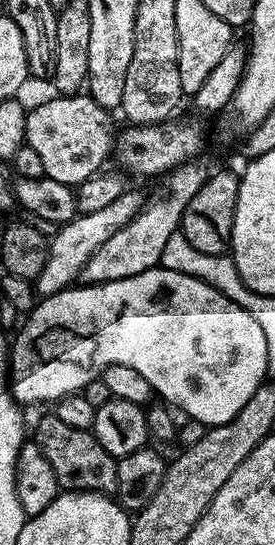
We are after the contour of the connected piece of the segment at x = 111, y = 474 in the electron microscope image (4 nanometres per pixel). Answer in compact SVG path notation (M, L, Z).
M47 415L39 419L38 430L35 433L33 430L32 437L37 441L40 451L44 451L44 459L52 463L52 471L56 471L59 490L107 495L117 490L117 460L108 451L104 451L104 447L100 447L91 430L68 427L68 423L62 422L59 417Z

